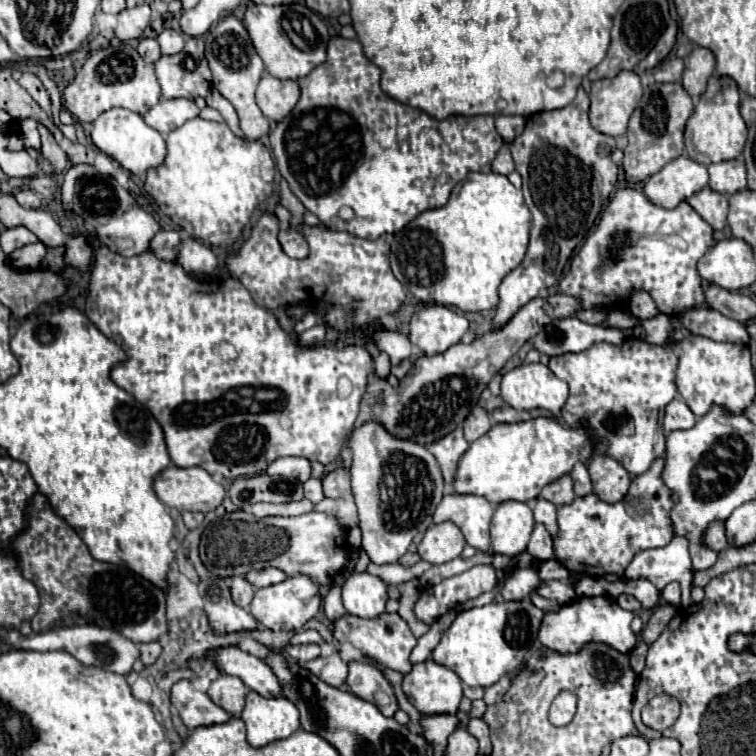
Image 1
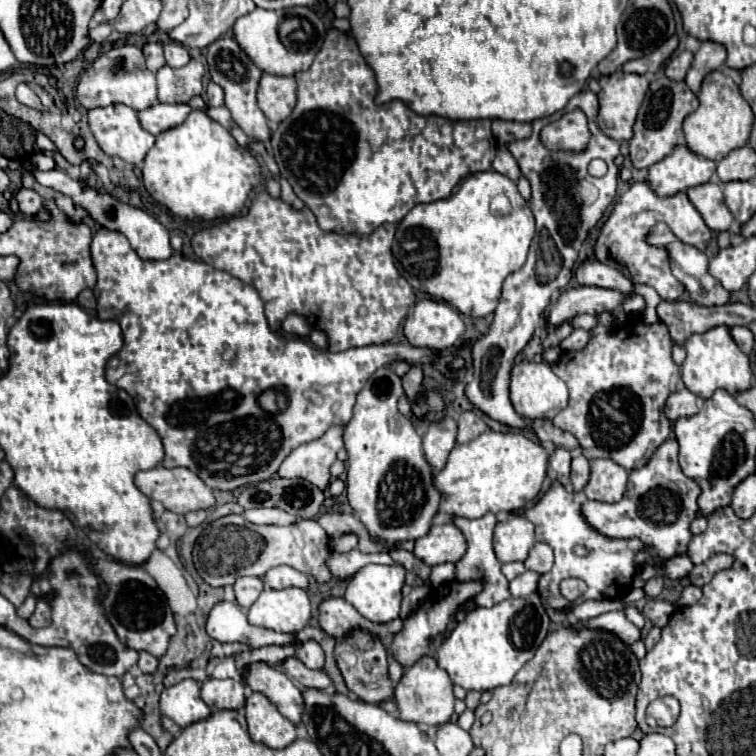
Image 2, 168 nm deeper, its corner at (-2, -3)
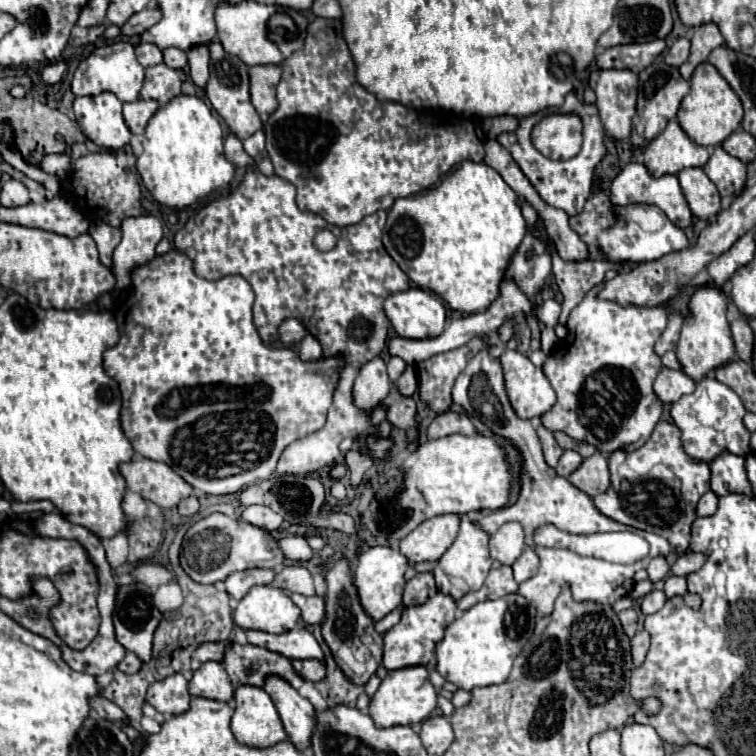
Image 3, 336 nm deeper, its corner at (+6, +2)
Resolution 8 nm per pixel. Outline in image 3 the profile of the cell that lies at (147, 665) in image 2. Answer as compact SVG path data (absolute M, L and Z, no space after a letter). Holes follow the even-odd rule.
M126 652L124 660L118 664L118 670L124 672L124 674L134 674L134 672L138 672L140 666L142 666L142 662L138 660L138 656L132 654L132 652Z

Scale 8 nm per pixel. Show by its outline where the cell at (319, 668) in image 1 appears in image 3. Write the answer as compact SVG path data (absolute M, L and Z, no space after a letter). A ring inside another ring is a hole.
M230 642L224 652L222 666L234 686L250 684L262 688L268 676L280 676L296 690L304 684L302 676L292 670L290 660L254 644Z

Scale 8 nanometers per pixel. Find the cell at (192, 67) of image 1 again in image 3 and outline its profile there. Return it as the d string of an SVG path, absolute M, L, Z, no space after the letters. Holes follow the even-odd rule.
M166 64L150 66L146 68L146 78L144 86L140 90L140 98L150 98L160 104L166 104L174 96L180 94L180 86L184 82L184 72L182 70L172 70L166 68Z

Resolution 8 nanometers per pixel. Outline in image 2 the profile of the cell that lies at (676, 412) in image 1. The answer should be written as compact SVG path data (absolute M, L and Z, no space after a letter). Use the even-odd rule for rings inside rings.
M680 387L676 393L672 393L666 401L664 413L668 417L670 423L674 423L678 417L694 417L694 413L698 413L700 403L698 397L692 395L686 387Z

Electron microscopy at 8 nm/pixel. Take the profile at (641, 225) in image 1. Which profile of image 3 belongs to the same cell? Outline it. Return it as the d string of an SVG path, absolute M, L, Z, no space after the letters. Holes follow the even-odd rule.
M630 162L622 168L622 172L614 178L612 186L610 186L610 200L612 204L654 204L660 210L666 212L666 216L680 228L686 228L692 224L692 212L688 208L688 202L680 190L678 178L674 174L666 174L660 178L654 178L648 174L646 166L638 164L638 162Z

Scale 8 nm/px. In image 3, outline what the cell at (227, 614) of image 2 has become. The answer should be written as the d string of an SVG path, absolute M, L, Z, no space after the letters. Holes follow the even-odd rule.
M294 628L284 634L266 634L258 630L248 630L246 636L250 644L278 652L288 660L320 660L324 664L324 652L320 644L306 628Z

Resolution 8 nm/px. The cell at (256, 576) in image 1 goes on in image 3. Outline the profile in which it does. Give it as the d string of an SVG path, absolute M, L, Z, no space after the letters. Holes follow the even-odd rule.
M288 566L282 572L276 574L274 588L282 588L288 592L298 592L304 596L314 596L314 582L312 582L312 574L304 568L304 566Z

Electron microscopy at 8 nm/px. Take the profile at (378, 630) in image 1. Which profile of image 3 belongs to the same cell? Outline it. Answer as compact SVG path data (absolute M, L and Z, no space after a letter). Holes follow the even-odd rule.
M290 594L290 598L300 608L302 620L306 624L320 624L324 620L324 598L302 594Z

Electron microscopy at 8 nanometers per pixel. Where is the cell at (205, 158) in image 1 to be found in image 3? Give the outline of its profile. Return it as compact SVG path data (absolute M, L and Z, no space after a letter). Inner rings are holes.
M178 94L160 106L146 126L144 152L136 160L136 168L150 194L168 208L184 208L210 192L226 188L234 178L234 166L224 158L224 136L220 122L198 96Z

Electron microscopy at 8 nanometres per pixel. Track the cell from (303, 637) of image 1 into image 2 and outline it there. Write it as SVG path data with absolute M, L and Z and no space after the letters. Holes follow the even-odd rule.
M298 643L298 645L266 645L260 649L252 649L238 657L238 671L244 673L244 667L252 661L264 661L272 667L278 667L286 657L294 657L300 647L302 647L302 643Z

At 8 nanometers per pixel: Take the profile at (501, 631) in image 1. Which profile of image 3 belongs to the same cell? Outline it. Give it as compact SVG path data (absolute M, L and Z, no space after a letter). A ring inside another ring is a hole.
M508 594L506 598L472 606L446 628L444 640L436 646L436 670L464 690L502 684L512 670L514 658L532 636L534 618L534 606L520 594Z

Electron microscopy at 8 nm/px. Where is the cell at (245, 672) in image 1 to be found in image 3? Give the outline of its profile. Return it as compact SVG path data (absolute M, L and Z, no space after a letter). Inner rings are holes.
M270 676L264 690L274 700L290 742L298 750L306 750L310 746L316 720L316 710L310 700L300 696L290 684L286 684L286 680L278 676Z

